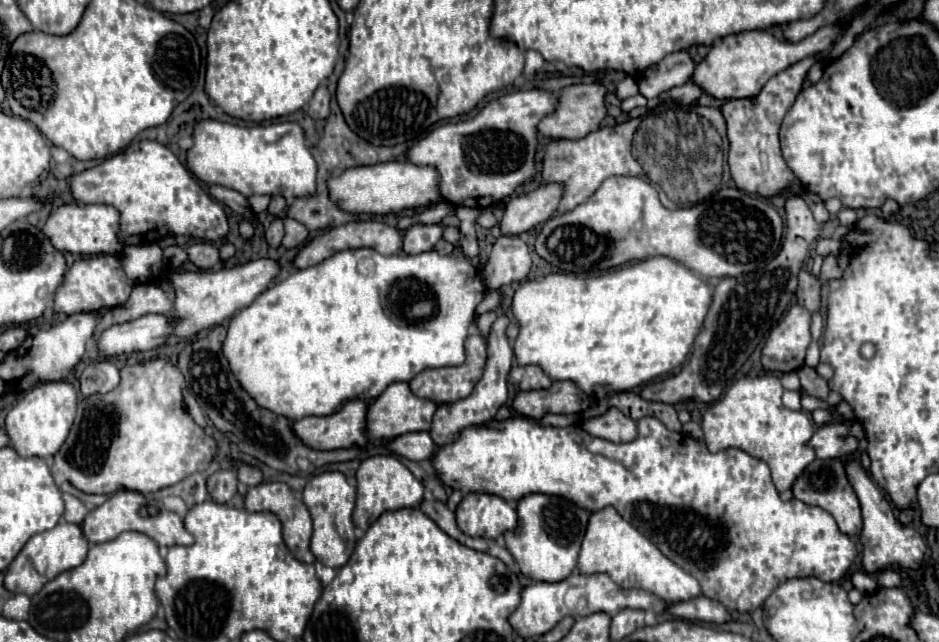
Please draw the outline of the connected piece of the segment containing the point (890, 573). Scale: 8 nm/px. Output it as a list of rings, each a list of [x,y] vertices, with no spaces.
[[[882,570],[878,574],[878,582],[880,582],[880,586],[888,586],[888,588],[902,586],[902,578],[894,570]]]

